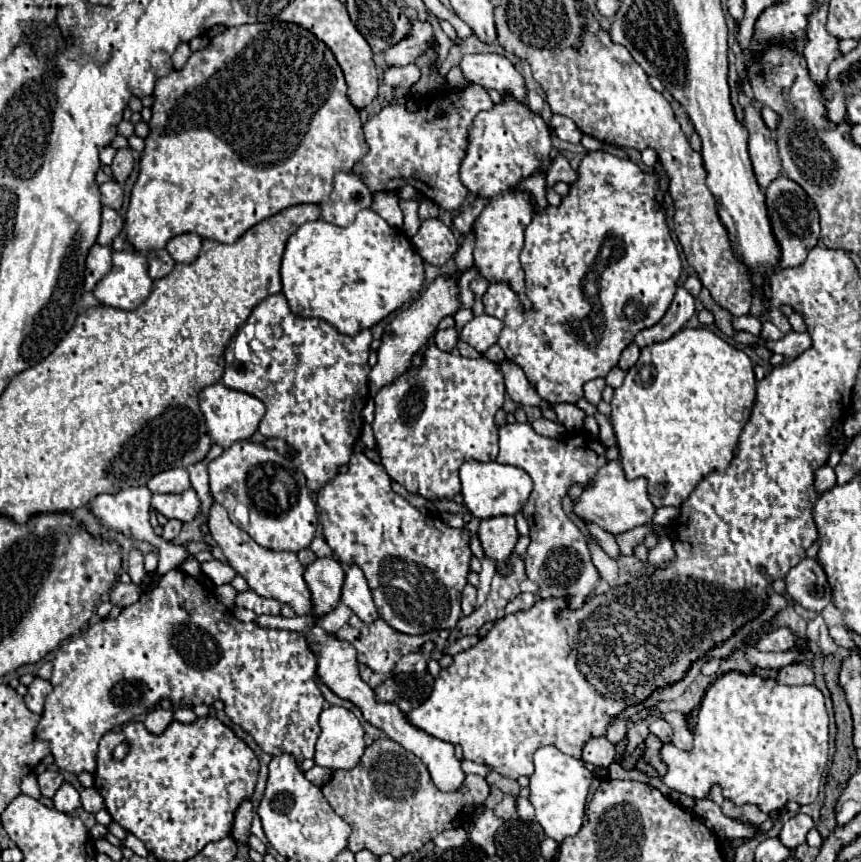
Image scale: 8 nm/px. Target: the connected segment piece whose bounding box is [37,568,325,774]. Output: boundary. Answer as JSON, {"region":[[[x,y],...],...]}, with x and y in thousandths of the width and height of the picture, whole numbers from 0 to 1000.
{"region":[[[196,661],[192,668],[187,668],[187,673],[182,675],[182,680],[178,684],[168,684],[164,689],[164,694],[143,705],[141,712],[134,717],[134,719],[127,719],[127,722],[120,722],[115,719],[113,724],[103,726],[92,740],[85,740],[80,745],[75,745],[66,759],[64,759],[64,766],[62,766],[62,784],[59,784],[59,794],[62,794],[62,803],[55,807],[55,814],[52,814],[52,824],[50,824],[50,833],[43,842],[43,854],[48,858],[55,858],[59,863],[59,875],[64,879],[64,889],[78,893],[78,896],[87,896],[87,898],[94,898],[94,896],[110,896],[113,891],[113,884],[110,884],[110,877],[113,877],[113,863],[117,858],[117,854],[127,847],[131,847],[134,842],[141,842],[145,838],[150,838],[154,831],[161,831],[166,826],[171,826],[175,819],[182,817],[182,812],[187,810],[194,810],[199,812],[199,817],[203,819],[229,819],[233,814],[238,817],[247,817],[250,812],[257,812],[261,817],[261,828],[273,838],[278,840],[285,849],[289,849],[294,854],[294,858],[298,861],[298,865],[308,872],[308,875],[315,875],[315,877],[326,877],[329,872],[338,875],[345,884],[352,884],[354,879],[361,879],[364,877],[364,868],[366,868],[366,861],[368,861],[368,849],[370,849],[370,828],[375,824],[375,805],[373,800],[368,798],[368,791],[366,791],[366,761],[361,759],[361,754],[357,752],[357,745],[354,745],[354,738],[352,735],[345,735],[345,733],[331,733],[331,731],[312,731],[312,729],[301,729],[296,722],[278,722],[250,691],[247,687],[240,687],[224,668],[210,664],[210,661]]]}

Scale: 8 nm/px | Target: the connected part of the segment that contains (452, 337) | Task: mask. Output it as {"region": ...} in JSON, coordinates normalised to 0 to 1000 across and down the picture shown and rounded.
{"region":[[[519,381],[519,383],[510,383],[505,387],[505,399],[508,404],[512,404],[515,408],[524,408],[531,401],[531,383],[528,381]]]}

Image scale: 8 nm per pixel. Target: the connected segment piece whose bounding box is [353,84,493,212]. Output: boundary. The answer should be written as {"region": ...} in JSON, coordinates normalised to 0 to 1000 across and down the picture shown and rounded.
{"region":[[[556,97],[524,104],[524,109],[517,107],[512,116],[489,116],[487,128],[482,130],[473,128],[470,121],[449,121],[422,146],[429,179],[410,193],[410,200],[422,202],[431,223],[461,223],[461,216],[470,211],[480,213],[494,230],[503,232],[519,246],[531,246],[545,227],[545,220],[533,209],[533,190],[540,183],[547,142],[554,130],[570,125],[573,116]]]}

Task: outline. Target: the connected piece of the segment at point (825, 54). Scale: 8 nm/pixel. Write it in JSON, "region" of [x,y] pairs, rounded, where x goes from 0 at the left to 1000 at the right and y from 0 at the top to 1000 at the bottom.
{"region":[[[954,5],[942,19],[940,19],[940,30],[937,30],[937,51],[933,56],[933,67],[937,72],[937,81],[944,95],[951,100],[958,97],[961,79],[963,74],[977,65],[972,58],[972,44],[963,42],[958,35],[958,23],[961,23],[961,5]]]}

